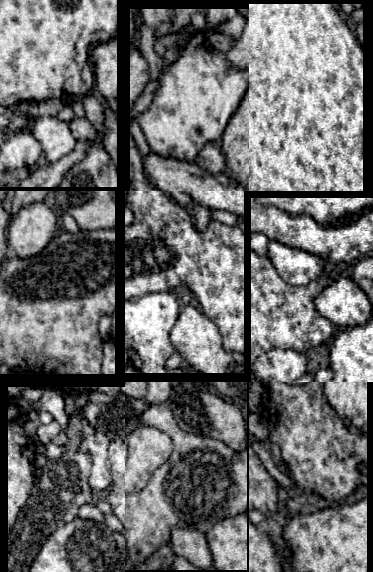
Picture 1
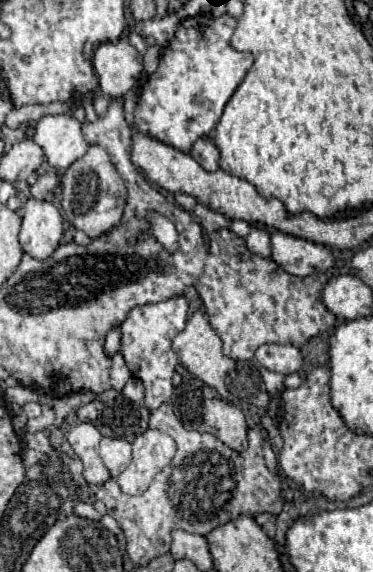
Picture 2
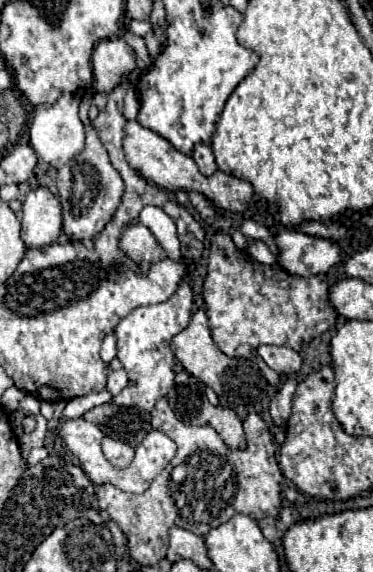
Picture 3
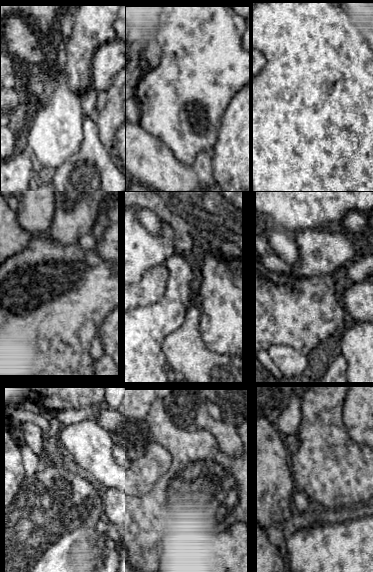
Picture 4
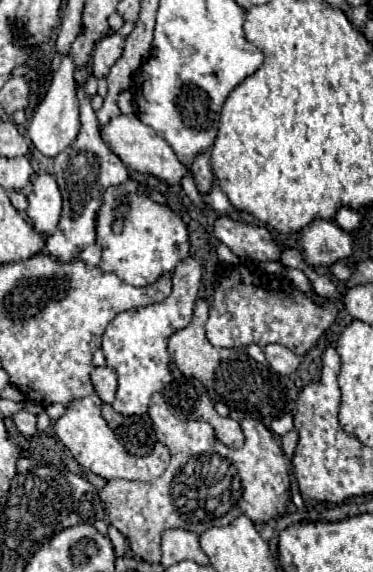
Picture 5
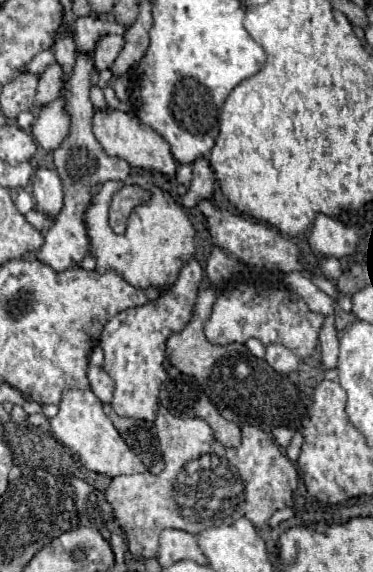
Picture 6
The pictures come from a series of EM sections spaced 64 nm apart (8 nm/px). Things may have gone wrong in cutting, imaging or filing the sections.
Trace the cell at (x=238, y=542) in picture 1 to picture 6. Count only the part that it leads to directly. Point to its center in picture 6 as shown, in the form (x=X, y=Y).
(x=236, y=552)

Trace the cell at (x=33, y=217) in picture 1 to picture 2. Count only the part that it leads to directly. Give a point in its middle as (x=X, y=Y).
(x=41, y=235)

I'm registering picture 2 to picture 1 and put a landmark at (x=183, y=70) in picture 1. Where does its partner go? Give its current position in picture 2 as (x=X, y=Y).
(x=178, y=61)

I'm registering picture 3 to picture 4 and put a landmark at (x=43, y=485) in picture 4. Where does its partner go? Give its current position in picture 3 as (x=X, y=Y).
(x=39, y=479)

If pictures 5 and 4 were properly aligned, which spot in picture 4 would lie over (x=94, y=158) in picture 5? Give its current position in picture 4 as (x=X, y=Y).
(x=94, y=163)

